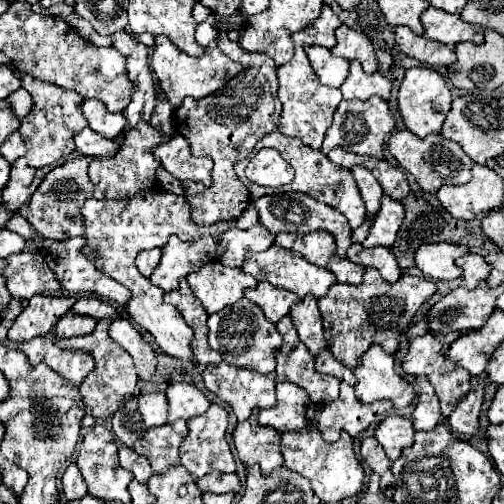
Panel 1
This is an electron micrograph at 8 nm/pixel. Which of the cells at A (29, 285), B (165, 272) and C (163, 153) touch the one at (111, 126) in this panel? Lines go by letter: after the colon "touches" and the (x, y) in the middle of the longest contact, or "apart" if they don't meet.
A: apart
B: apart
C: apart

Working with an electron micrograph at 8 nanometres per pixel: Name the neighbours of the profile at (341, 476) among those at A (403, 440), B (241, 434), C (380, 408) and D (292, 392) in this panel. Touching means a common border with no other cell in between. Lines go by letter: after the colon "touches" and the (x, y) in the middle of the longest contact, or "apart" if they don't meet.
A: apart
B: touches (280, 450)
C: touches (329, 440)
D: touches (297, 428)

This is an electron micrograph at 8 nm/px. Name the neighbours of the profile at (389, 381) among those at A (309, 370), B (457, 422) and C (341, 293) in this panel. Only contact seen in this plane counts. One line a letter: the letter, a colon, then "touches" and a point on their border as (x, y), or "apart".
A: apart
B: apart
C: touches (368, 349)

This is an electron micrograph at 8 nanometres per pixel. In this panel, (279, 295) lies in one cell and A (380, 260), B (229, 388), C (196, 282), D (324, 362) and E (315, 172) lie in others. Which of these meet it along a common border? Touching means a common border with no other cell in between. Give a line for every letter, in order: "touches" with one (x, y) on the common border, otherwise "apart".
A: apart
B: apart
C: touches (250, 287)
D: apart
E: apart

